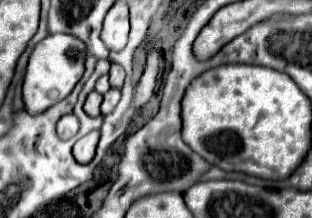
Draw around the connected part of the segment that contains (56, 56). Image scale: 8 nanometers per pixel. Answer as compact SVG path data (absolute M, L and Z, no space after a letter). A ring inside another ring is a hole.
M56 33L56 35L48 35L46 39L42 39L32 49L30 59L28 59L28 67L26 67L26 79L24 79L24 87L22 87L26 111L28 113L42 113L48 107L52 107L54 103L58 103L64 97L68 97L72 93L74 85L84 75L84 59L86 59L86 43L82 43L74 35ZM68 47L70 49L78 49L78 59L76 61L70 61L66 57Z

